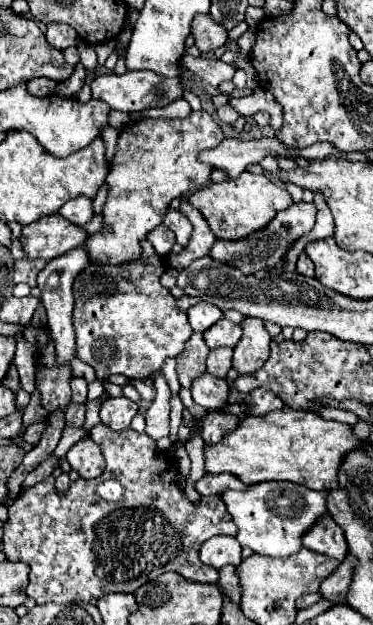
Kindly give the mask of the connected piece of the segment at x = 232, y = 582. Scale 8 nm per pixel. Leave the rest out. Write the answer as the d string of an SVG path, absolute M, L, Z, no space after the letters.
M226 565L218 573L220 573L220 579L218 579L220 591L230 595L234 603L240 603L240 583L238 583L238 575L236 575L236 567Z

